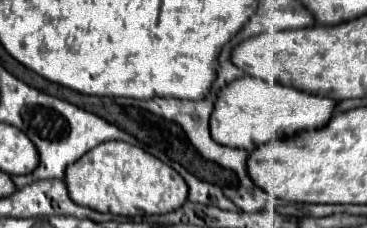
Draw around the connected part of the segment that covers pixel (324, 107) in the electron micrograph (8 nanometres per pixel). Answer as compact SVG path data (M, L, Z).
M243 76L233 84L225 86L215 102L211 114L211 136L217 144L229 148L241 148L253 152L275 138L291 138L303 130L319 130L329 124L335 114L337 102L325 96L313 96L297 88L283 84L269 84L251 76Z

